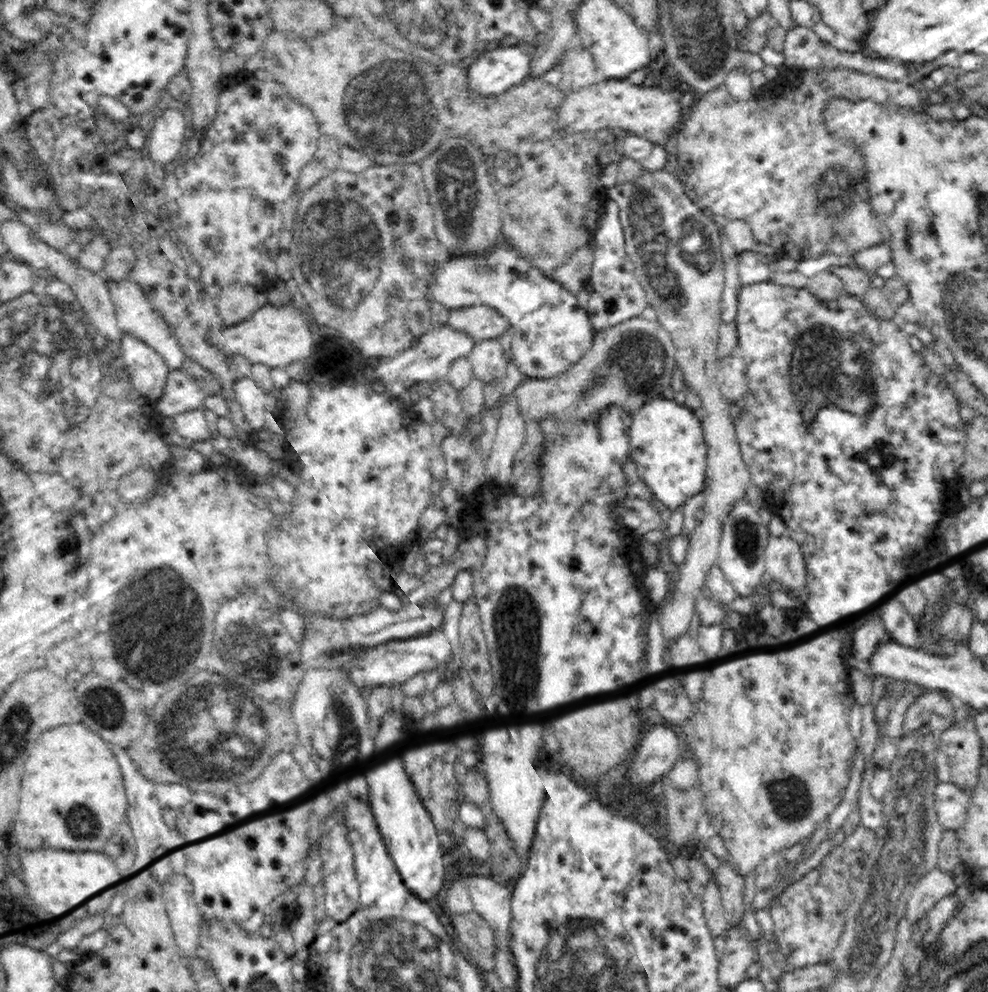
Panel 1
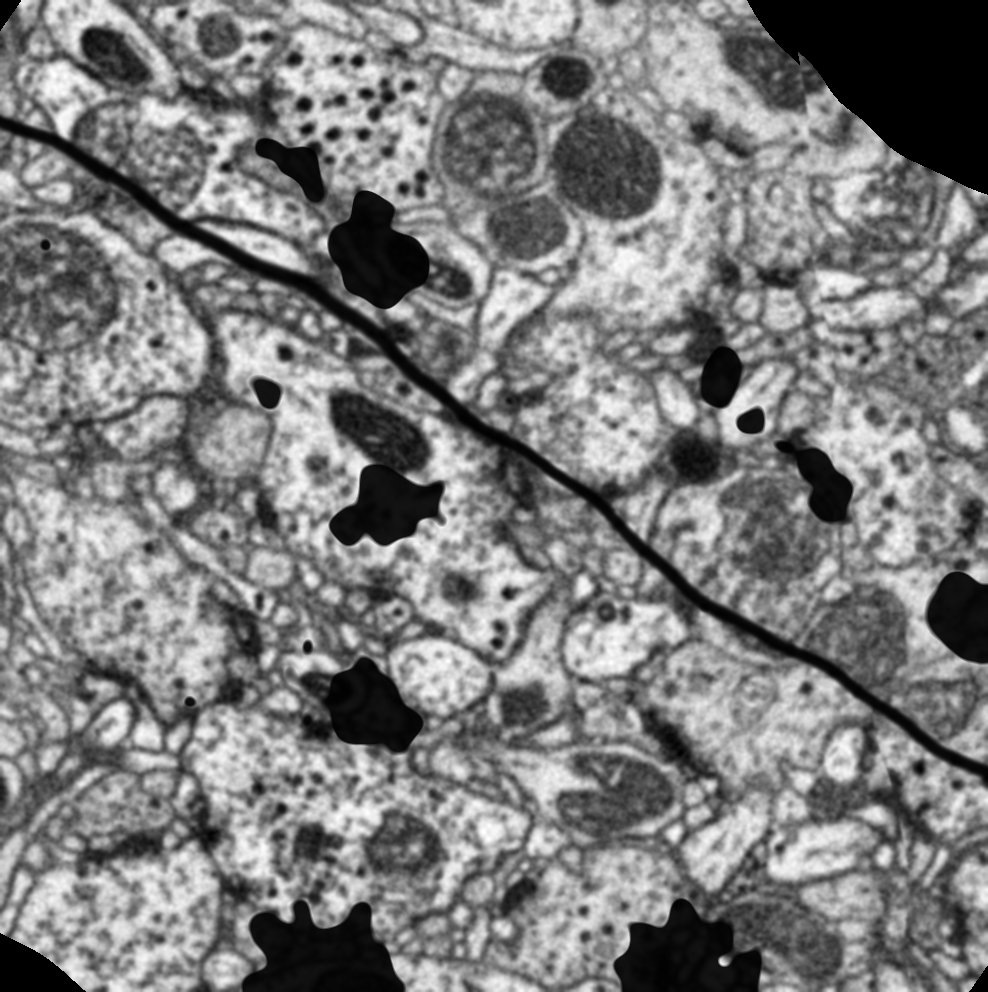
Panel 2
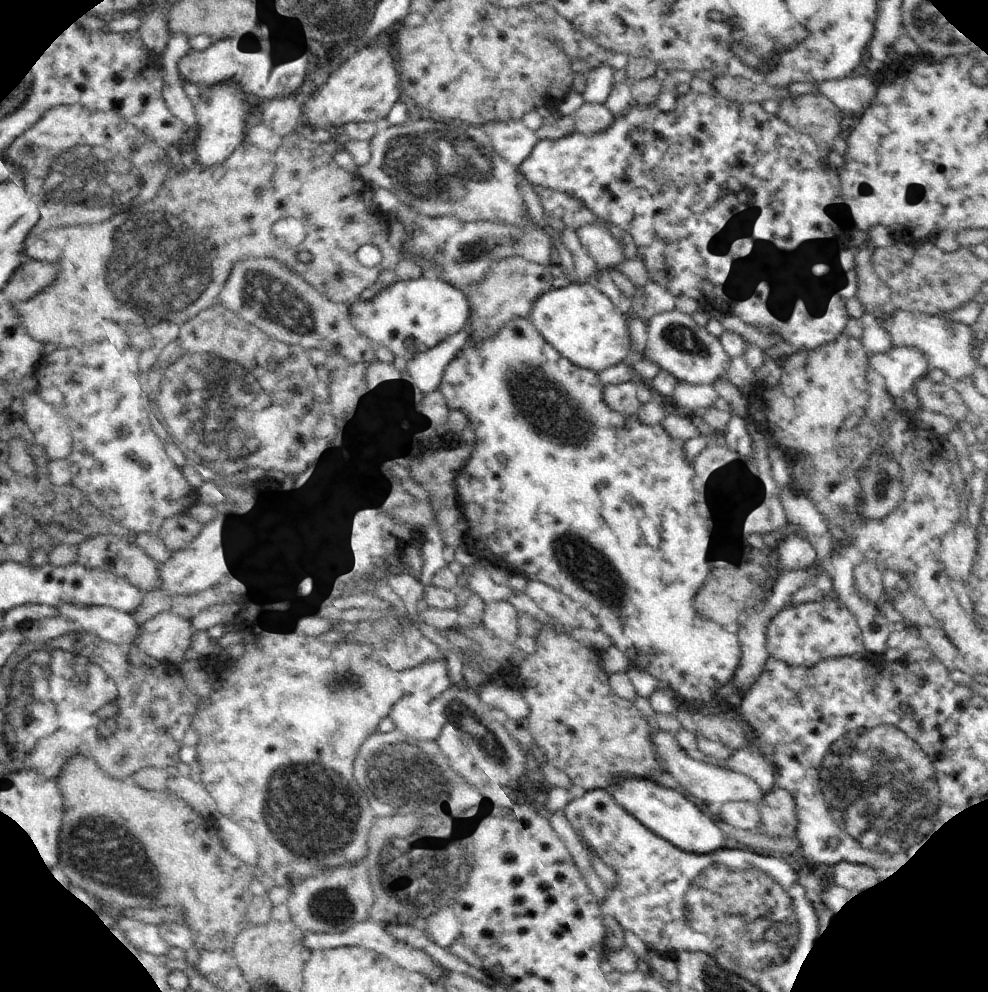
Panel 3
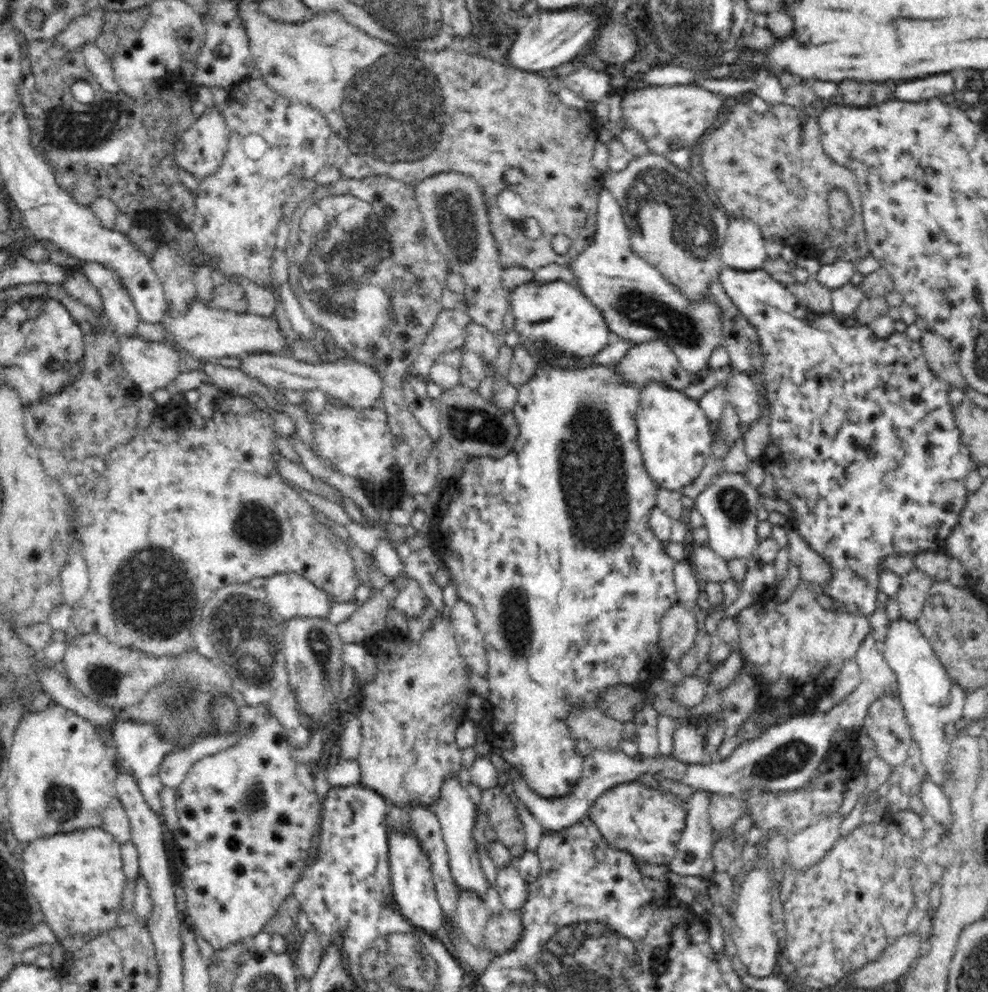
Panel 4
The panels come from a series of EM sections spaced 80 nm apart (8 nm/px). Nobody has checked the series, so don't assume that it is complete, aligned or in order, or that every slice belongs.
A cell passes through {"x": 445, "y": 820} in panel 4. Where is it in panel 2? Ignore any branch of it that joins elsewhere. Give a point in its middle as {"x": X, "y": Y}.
{"x": 181, "y": 254}

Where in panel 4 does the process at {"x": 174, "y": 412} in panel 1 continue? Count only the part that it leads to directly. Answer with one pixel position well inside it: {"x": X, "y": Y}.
{"x": 150, "y": 366}

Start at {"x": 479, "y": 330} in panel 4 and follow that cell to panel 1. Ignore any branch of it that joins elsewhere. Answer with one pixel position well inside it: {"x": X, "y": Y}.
{"x": 488, "y": 362}

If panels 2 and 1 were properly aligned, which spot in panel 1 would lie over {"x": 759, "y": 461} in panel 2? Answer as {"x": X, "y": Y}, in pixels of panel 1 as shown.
{"x": 294, "y": 301}

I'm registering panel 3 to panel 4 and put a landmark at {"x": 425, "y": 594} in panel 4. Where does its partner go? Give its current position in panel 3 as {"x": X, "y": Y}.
{"x": 500, "y": 605}

